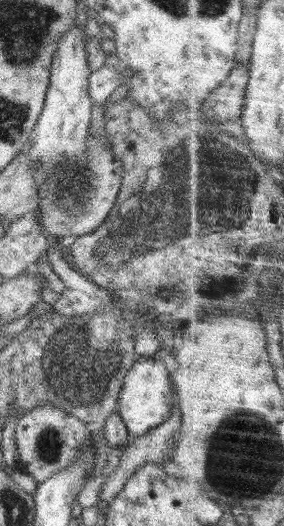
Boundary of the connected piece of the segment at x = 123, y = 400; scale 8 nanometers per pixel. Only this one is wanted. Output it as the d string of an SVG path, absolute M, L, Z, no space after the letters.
M160 355L155 358L137 358L134 365L127 371L118 396L117 409L127 427L127 441L130 444L135 438L148 432L150 428L166 422L166 419L170 417L173 400L171 371L172 367L167 366L164 357Z

